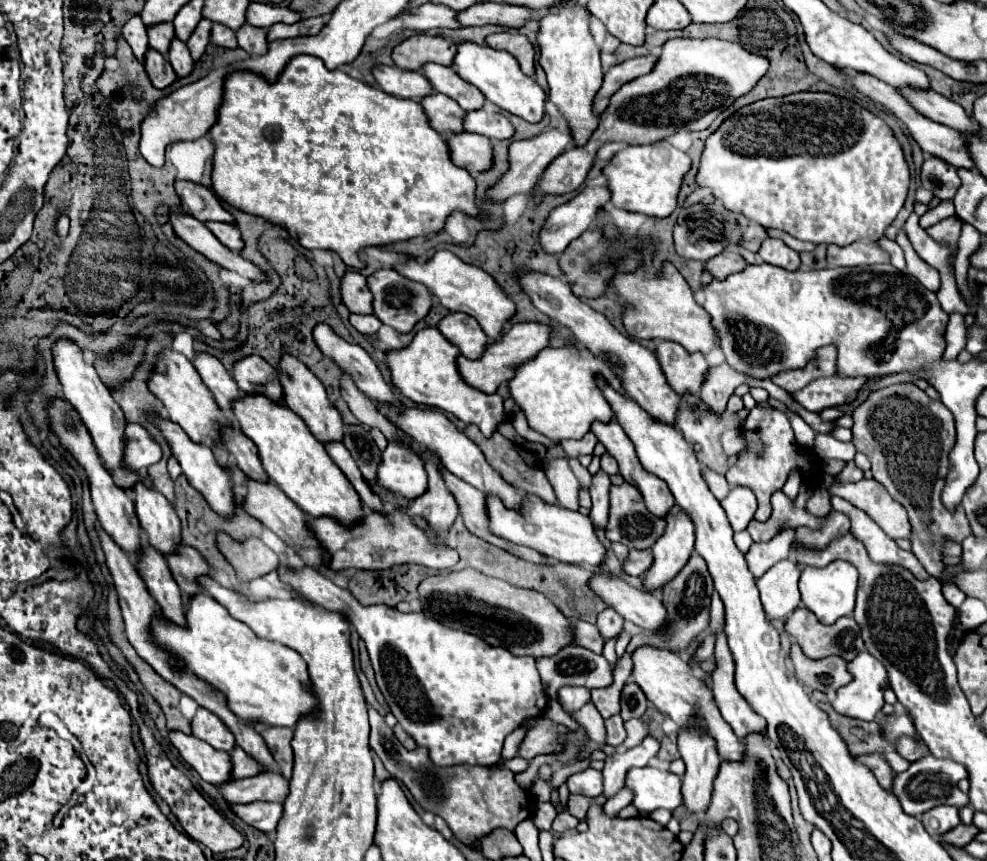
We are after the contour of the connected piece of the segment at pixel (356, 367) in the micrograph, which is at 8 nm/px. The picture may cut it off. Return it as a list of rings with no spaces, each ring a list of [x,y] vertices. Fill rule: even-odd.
[[[316,323],[312,335],[318,349],[326,357],[330,357],[342,369],[344,375],[352,375],[354,385],[362,393],[368,393],[372,399],[386,401],[386,403],[398,401],[398,395],[392,393],[390,385],[384,383],[380,369],[360,345],[342,339],[326,323]]]

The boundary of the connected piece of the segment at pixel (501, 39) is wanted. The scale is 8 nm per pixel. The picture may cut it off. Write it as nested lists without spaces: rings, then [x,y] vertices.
[[[494,33],[486,37],[486,45],[494,49],[504,49],[510,55],[514,55],[520,63],[520,69],[526,75],[534,75],[534,47],[526,39],[526,35],[520,33]]]

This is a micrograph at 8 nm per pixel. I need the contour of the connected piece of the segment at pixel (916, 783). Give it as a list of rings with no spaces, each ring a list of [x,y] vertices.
[[[926,755],[918,761],[912,761],[908,771],[896,773],[890,791],[898,797],[898,801],[902,803],[902,807],[906,809],[908,815],[918,817],[924,811],[938,807],[938,805],[954,805],[954,807],[968,805],[968,795],[956,787],[960,779],[966,779],[962,765],[956,765],[954,761],[944,761],[944,759],[936,759],[932,755]]]

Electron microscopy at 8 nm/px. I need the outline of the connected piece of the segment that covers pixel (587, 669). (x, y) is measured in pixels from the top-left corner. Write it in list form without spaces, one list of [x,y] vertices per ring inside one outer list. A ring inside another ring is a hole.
[[[566,645],[552,657],[540,657],[540,659],[536,659],[536,665],[538,665],[540,677],[542,677],[544,691],[548,695],[548,707],[546,707],[544,715],[548,719],[556,721],[556,723],[564,723],[564,711],[556,709],[556,701],[554,701],[560,687],[564,687],[564,685],[582,685],[586,689],[594,689],[594,687],[606,687],[606,685],[612,683],[610,663],[602,655],[596,655],[594,651],[578,647],[578,645]]]

